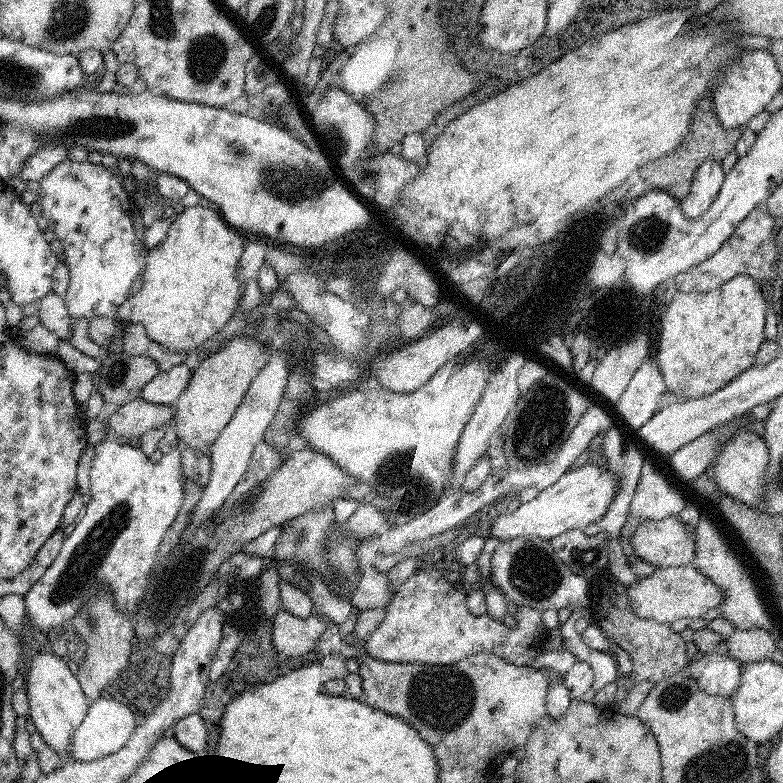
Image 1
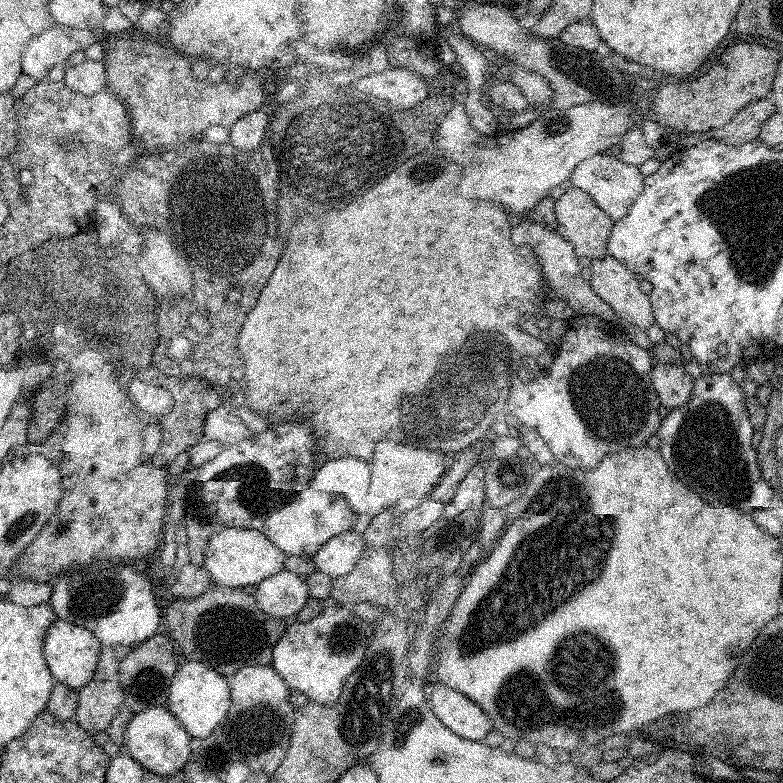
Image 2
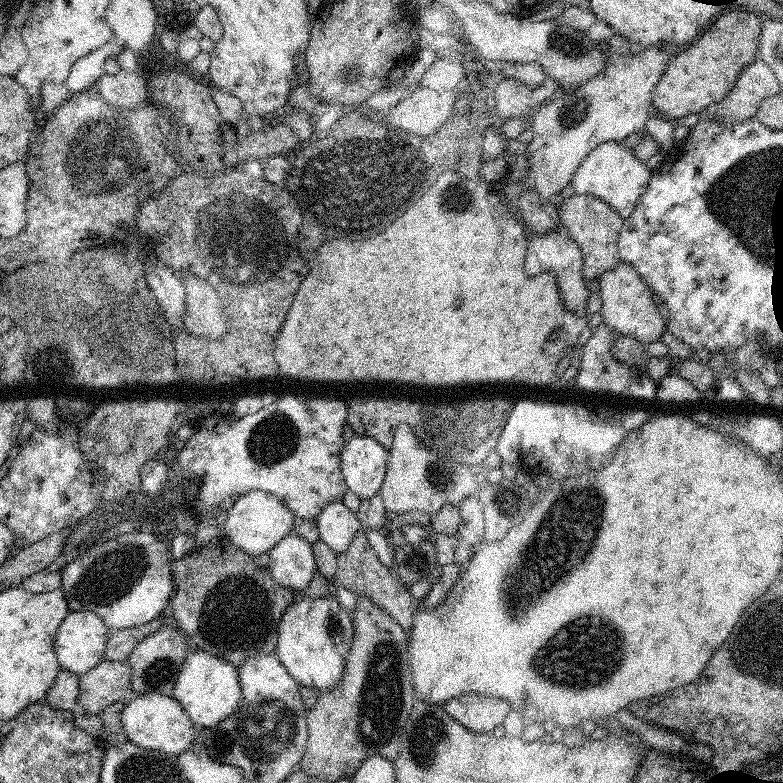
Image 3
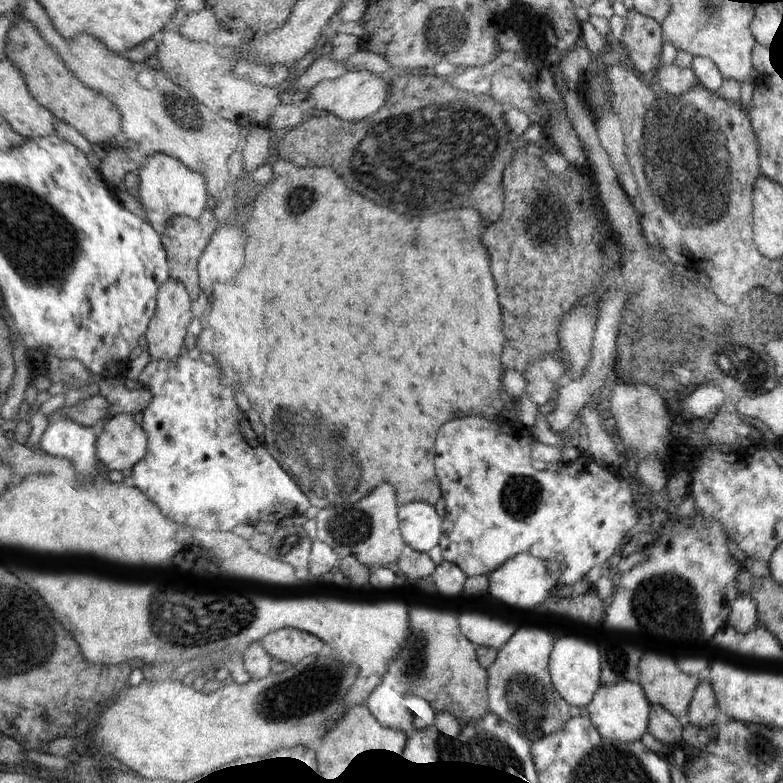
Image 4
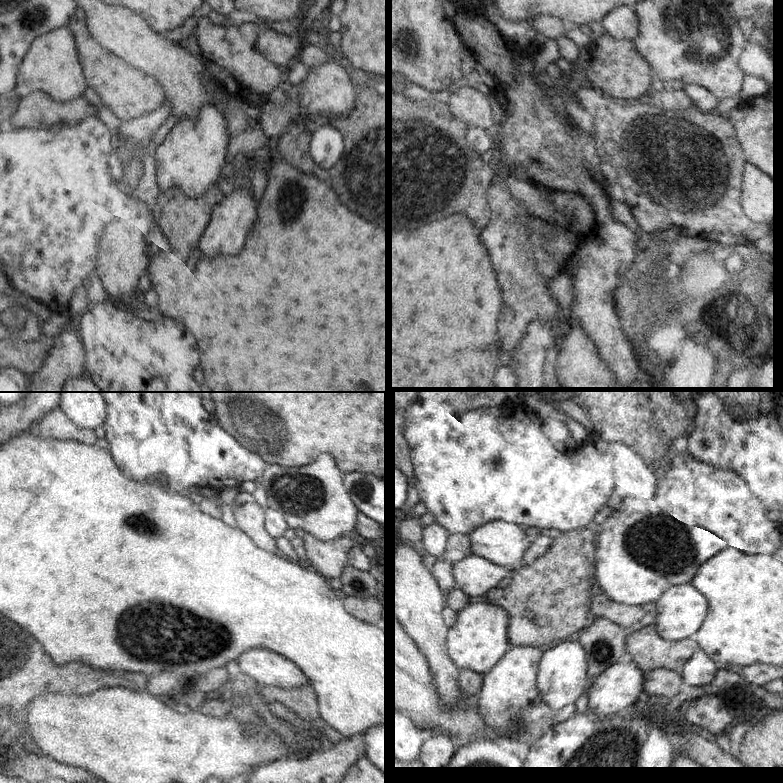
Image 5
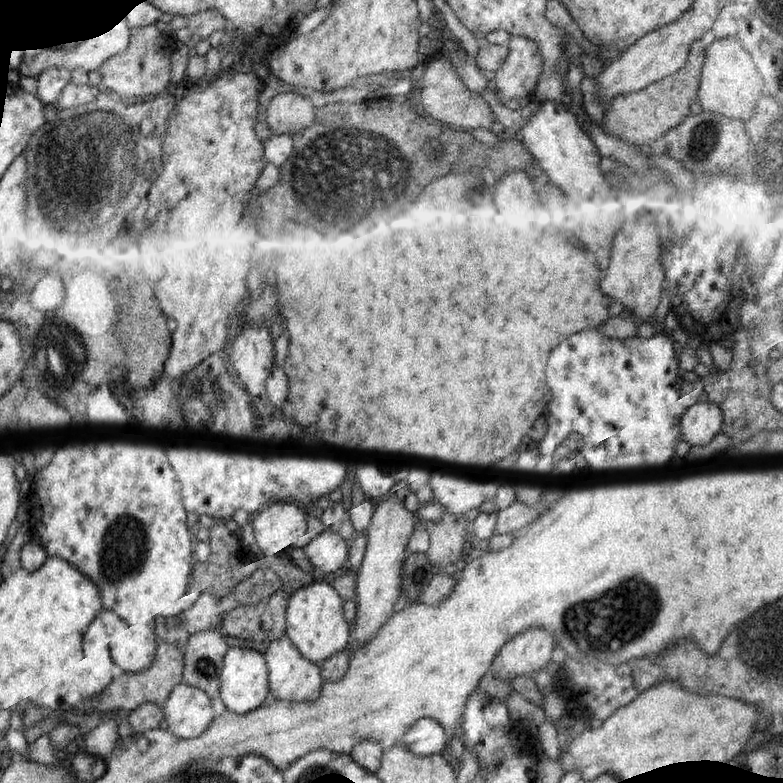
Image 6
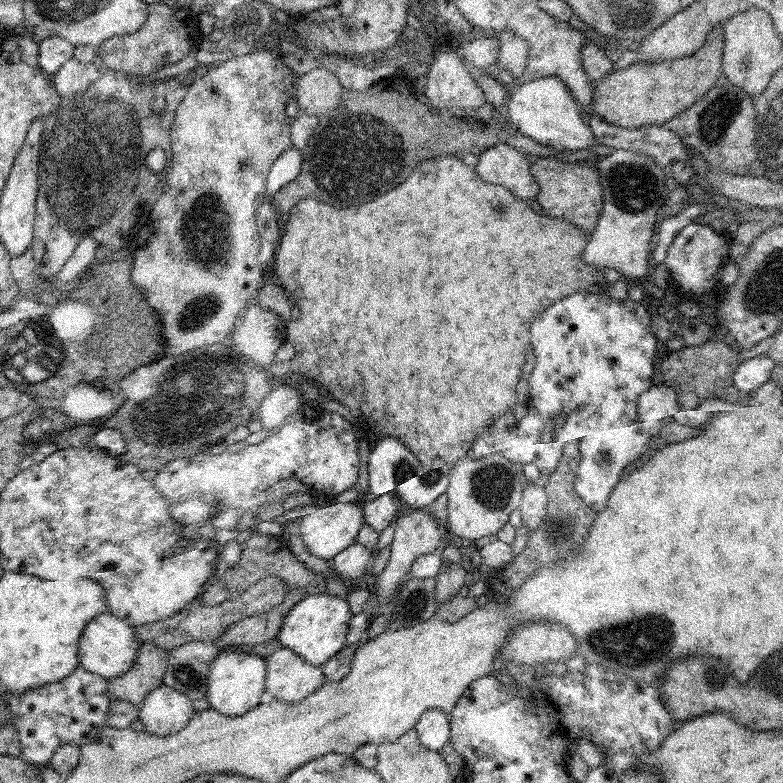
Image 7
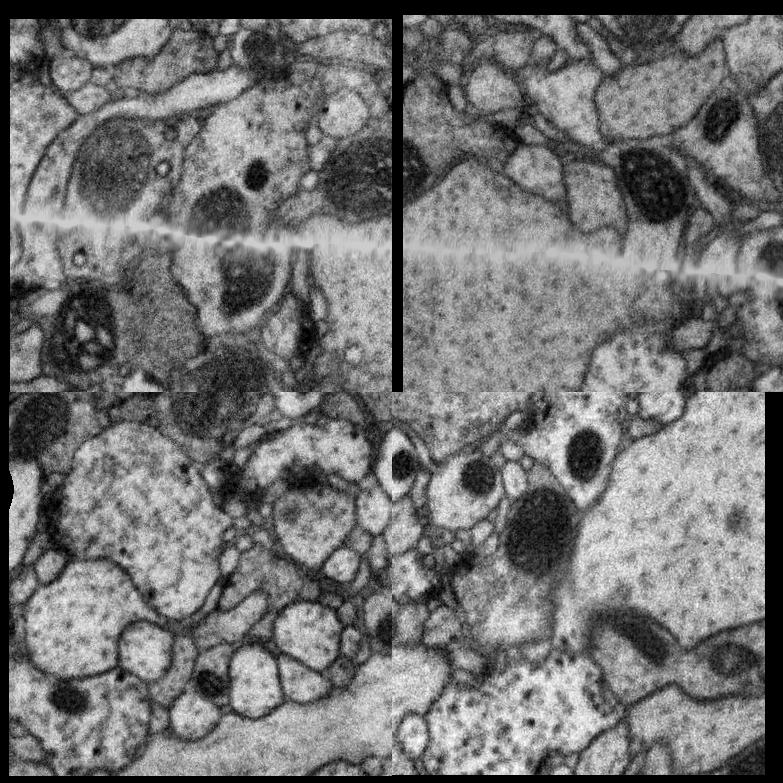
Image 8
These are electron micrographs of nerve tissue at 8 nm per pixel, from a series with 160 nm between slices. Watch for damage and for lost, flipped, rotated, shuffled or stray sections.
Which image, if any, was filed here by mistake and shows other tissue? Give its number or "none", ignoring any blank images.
1

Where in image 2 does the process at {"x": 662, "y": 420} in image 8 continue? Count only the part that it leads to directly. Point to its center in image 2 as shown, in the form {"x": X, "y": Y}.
{"x": 672, "y": 385}

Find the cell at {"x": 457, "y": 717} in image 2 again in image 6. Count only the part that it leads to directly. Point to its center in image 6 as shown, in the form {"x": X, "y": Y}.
{"x": 531, "y": 651}

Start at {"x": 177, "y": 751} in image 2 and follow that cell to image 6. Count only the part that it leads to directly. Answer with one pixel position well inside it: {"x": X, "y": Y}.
{"x": 187, "y": 714}

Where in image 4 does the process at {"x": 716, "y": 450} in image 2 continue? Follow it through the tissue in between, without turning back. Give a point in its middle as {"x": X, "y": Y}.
{"x": 61, "y": 438}

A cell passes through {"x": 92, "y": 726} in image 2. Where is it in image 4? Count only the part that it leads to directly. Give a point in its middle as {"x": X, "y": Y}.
{"x": 659, "y": 678}

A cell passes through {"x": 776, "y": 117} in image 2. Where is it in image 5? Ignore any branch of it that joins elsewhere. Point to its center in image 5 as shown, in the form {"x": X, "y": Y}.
{"x": 37, "y": 110}

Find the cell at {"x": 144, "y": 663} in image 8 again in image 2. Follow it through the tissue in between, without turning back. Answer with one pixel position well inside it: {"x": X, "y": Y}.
{"x": 71, "y": 651}

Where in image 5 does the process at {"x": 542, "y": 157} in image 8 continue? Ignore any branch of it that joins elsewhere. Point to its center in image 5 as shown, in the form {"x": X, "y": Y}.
{"x": 226, "y": 227}

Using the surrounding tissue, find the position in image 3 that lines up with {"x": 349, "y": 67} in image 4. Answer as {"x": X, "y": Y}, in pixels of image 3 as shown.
{"x": 439, "y": 78}

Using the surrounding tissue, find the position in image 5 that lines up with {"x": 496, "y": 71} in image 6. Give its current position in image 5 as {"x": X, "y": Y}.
{"x": 272, "y": 58}

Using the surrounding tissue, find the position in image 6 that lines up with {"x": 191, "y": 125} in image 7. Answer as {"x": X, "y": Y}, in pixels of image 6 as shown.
{"x": 181, "y": 144}

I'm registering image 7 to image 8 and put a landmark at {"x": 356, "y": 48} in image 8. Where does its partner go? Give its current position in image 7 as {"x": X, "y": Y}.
{"x": 344, "y": 28}

